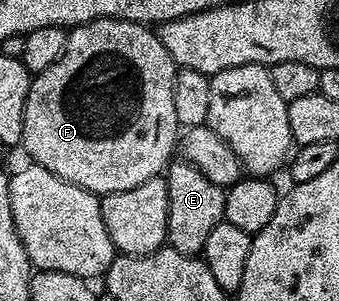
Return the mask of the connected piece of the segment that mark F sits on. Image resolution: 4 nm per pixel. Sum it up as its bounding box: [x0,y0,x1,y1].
[22,18,182,197]

